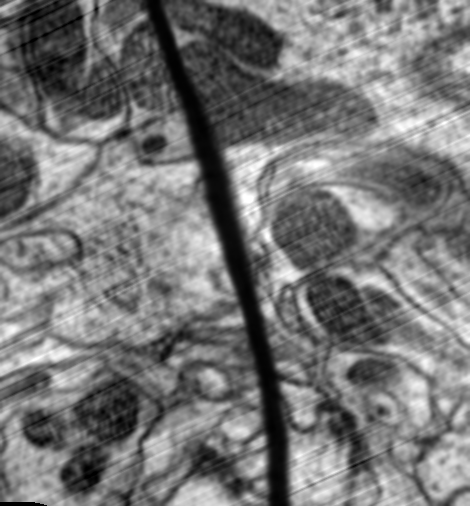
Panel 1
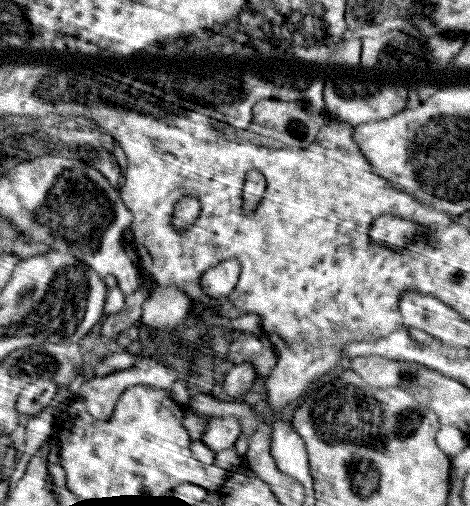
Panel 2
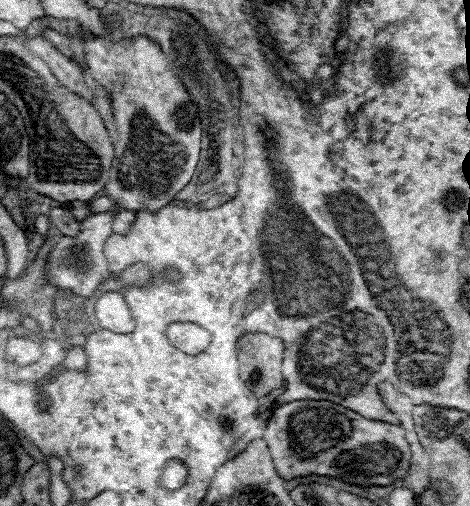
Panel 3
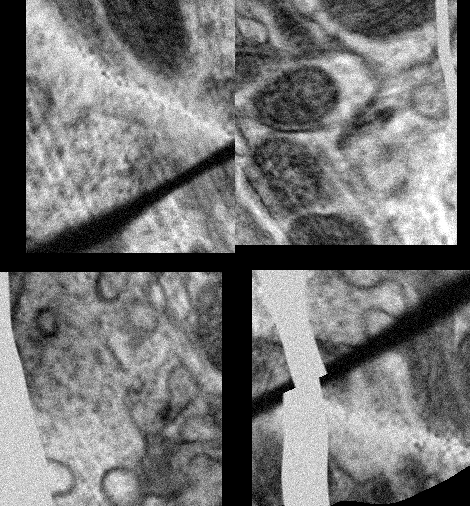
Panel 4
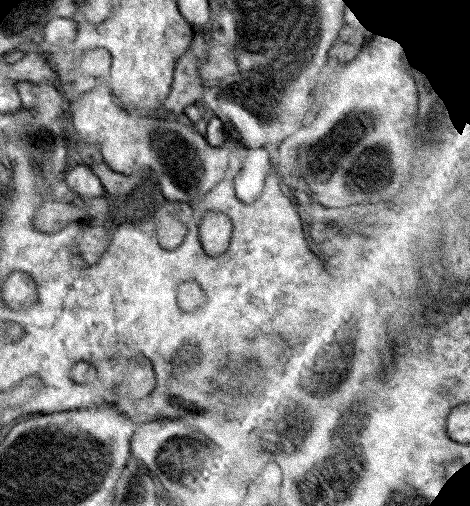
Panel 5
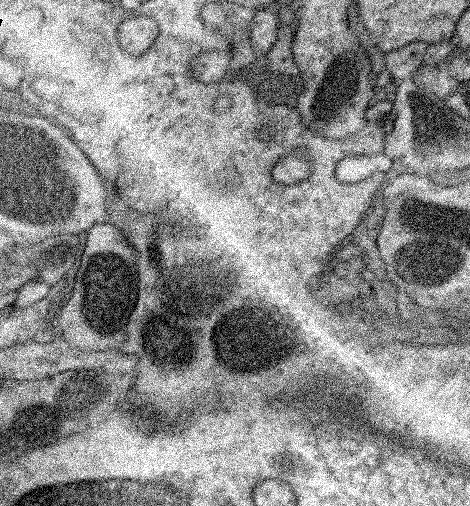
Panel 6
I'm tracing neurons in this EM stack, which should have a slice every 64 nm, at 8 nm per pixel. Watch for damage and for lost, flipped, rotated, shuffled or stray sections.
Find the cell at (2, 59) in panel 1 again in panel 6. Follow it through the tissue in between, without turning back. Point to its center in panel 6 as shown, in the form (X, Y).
(35, 290)

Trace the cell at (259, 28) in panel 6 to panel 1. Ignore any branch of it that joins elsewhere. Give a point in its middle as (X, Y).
(211, 383)

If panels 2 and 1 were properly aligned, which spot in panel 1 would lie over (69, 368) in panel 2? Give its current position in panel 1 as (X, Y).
(338, 377)

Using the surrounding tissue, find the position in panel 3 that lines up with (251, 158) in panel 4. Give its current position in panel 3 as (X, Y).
(372, 373)

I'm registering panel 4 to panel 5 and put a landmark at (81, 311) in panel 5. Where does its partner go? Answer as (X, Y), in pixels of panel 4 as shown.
(94, 362)

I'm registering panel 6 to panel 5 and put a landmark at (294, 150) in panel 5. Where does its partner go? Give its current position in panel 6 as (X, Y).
(406, 187)

